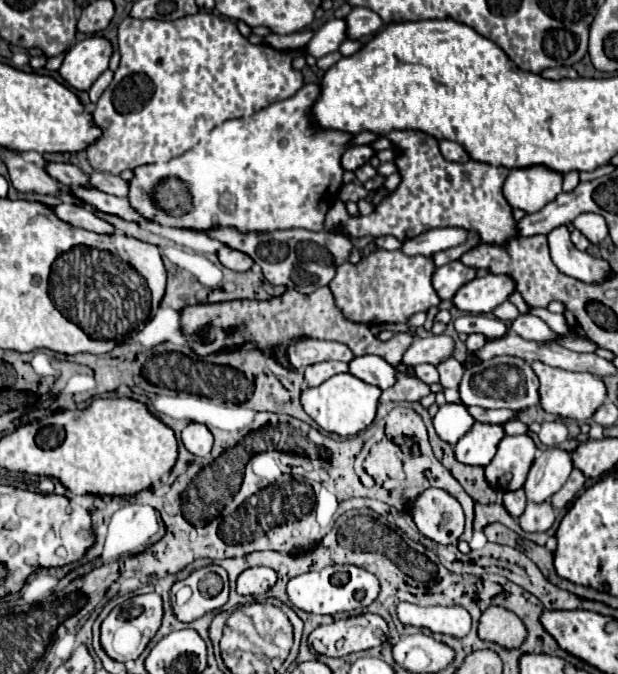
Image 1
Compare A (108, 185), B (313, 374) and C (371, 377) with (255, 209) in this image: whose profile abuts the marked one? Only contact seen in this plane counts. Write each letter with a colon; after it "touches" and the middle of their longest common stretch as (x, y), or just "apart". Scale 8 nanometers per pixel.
A: touches (128, 189)
B: apart
C: apart

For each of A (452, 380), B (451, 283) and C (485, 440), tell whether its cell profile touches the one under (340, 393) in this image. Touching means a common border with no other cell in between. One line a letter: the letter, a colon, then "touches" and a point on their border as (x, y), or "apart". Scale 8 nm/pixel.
A: apart
B: apart
C: apart

